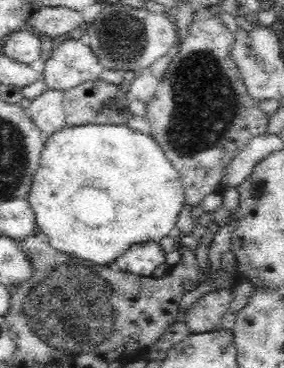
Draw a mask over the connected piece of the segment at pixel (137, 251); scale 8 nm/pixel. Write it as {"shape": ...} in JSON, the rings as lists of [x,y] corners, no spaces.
{"shape":[[[150,242],[131,248],[119,256],[114,264],[125,273],[152,277],[153,271],[166,263],[165,252],[159,243]]]}

